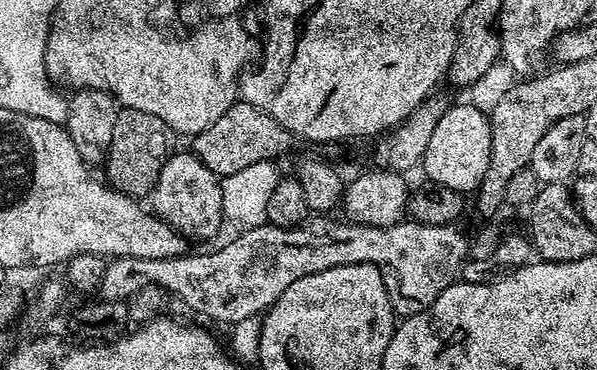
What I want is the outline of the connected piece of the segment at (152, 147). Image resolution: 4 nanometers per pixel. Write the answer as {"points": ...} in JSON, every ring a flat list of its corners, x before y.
{"points":[[131,107,121,108,112,129,112,141,104,160,105,180,116,191,140,199,153,190,163,161,170,153,170,130,158,117]]}

